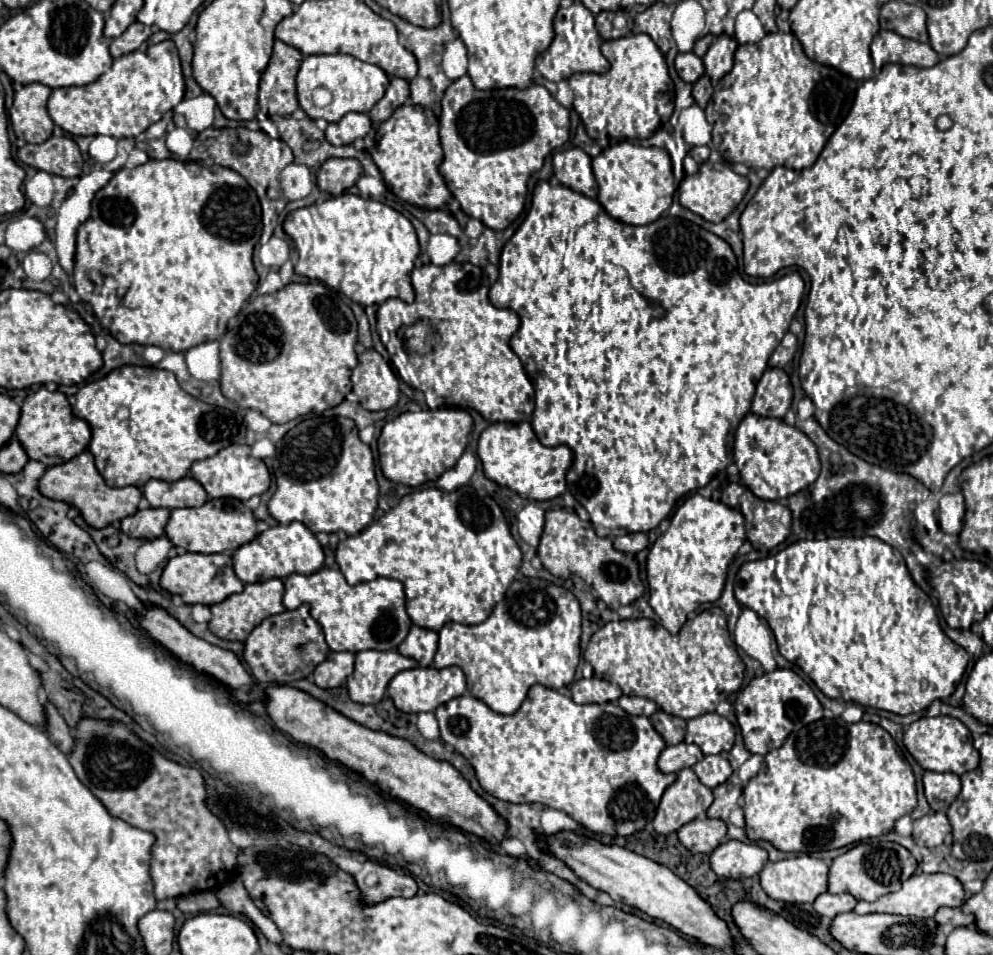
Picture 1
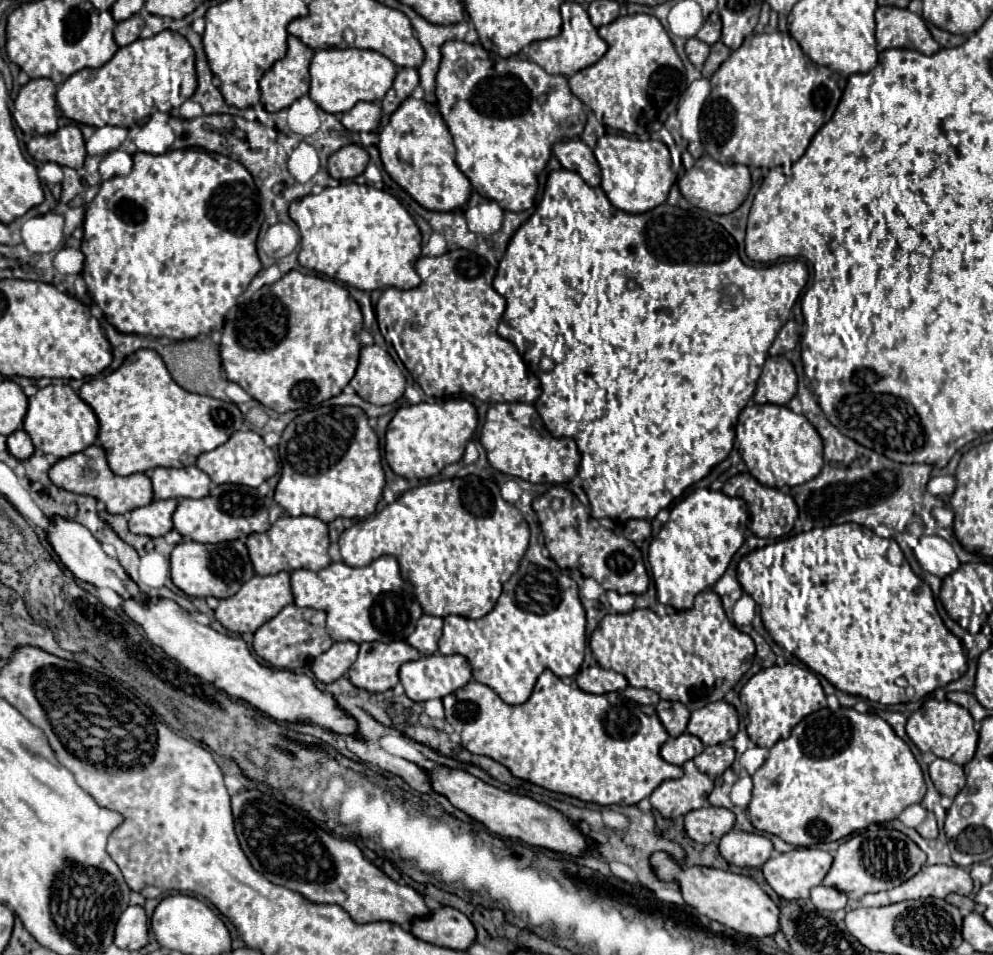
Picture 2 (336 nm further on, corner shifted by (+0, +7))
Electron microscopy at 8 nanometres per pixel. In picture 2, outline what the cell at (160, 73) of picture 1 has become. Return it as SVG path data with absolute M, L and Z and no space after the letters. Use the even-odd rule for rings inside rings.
M161 31L151 39L137 39L99 69L81 69L57 89L57 105L65 117L93 125L117 125L129 129L155 111L169 113L183 105L197 89L195 55L187 39L175 31Z

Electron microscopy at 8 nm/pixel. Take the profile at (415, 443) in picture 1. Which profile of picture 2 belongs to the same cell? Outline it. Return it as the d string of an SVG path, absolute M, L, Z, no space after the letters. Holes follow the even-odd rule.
M449 399L439 403L417 403L401 407L387 427L385 459L389 467L405 479L429 479L439 475L443 467L459 463L465 445L477 429L477 411L465 399Z

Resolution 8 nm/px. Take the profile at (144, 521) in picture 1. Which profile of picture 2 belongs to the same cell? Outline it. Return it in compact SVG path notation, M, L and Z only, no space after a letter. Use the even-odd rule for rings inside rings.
M167 499L167 501L153 501L145 507L133 509L129 513L129 529L137 535L163 537L173 529L171 515L175 507L177 507L177 501Z

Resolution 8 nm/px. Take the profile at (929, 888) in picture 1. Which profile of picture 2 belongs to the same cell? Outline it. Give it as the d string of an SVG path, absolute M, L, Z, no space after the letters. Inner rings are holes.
M927 865L915 877L907 879L899 887L881 893L869 893L861 899L863 907L885 907L905 899L921 897L947 897L949 893L969 895L973 891L971 875L963 867Z

